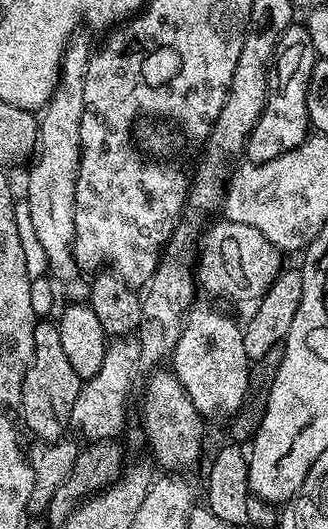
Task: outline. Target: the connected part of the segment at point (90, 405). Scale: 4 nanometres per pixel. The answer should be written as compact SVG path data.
M136 336L114 337L105 346L103 367L82 384L79 399L71 407L70 426L85 436L86 442L102 441L108 437L120 438L125 429L125 415L129 409L129 395L133 391L133 380L141 369L141 343Z

